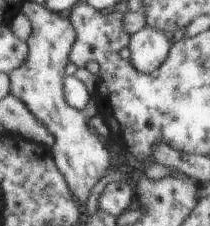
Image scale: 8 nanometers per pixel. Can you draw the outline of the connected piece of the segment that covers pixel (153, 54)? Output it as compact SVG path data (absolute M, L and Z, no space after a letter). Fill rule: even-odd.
M146 26L132 34L127 55L139 72L152 73L163 66L169 56L171 45L168 34Z

